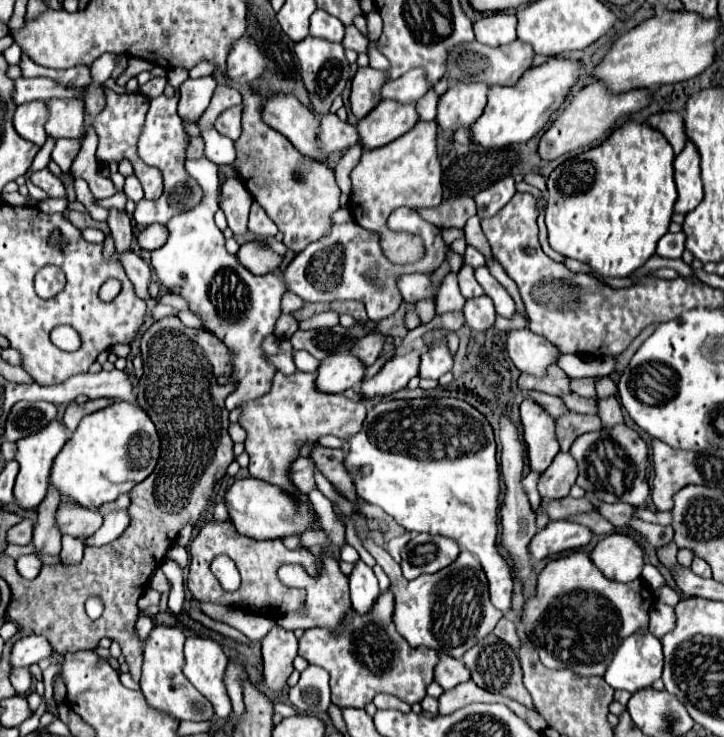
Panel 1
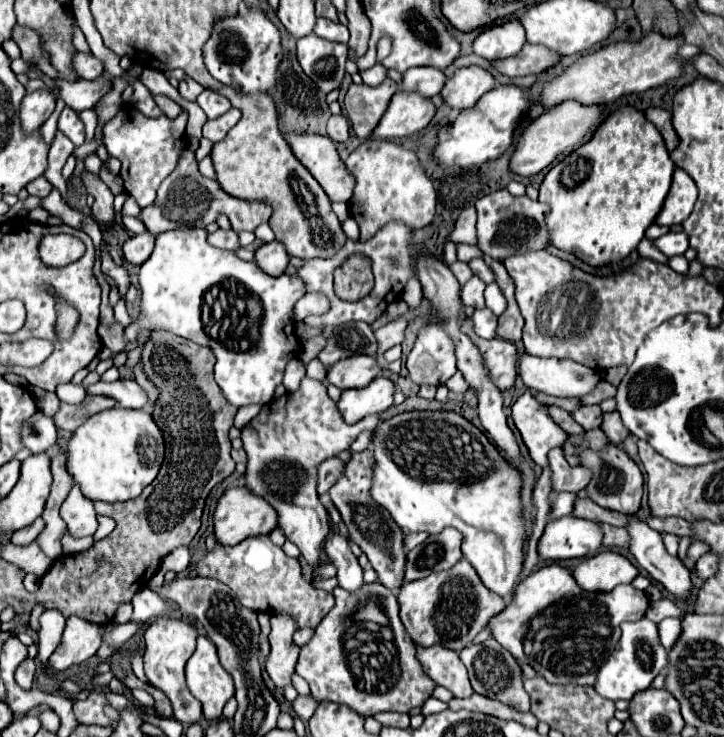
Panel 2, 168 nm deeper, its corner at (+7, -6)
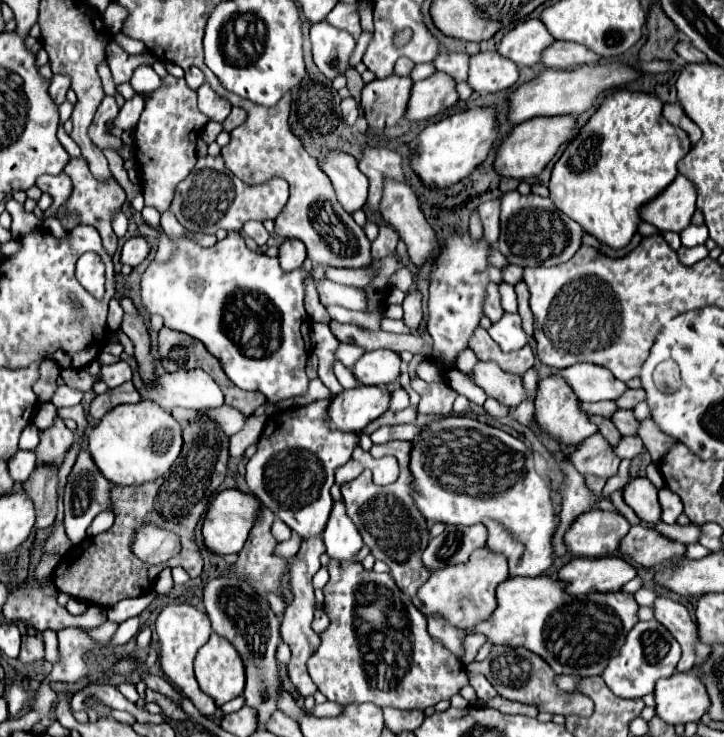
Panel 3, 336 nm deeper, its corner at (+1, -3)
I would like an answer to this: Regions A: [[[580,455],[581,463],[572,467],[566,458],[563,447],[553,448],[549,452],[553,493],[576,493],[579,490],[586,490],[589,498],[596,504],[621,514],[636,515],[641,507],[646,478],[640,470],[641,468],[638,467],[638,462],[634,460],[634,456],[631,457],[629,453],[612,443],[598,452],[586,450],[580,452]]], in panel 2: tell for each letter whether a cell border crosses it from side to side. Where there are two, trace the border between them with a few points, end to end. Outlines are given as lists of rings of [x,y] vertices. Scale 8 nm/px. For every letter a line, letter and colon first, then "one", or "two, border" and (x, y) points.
A: two, border (580, 464), (587, 467), (592, 473), (585, 489)

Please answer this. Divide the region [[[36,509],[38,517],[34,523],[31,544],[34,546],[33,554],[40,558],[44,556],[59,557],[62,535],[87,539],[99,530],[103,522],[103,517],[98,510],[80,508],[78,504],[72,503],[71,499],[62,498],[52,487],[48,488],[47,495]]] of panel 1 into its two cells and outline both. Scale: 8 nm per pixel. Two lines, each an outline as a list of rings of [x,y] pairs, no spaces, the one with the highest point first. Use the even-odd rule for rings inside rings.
[[[49,487],[47,495],[36,508],[38,517],[34,523],[31,540],[31,544],[34,546],[33,554],[36,557],[59,557],[61,553],[62,534],[55,525],[55,514],[61,500],[61,495],[54,488]]]
[[[62,498],[55,514],[55,525],[59,533],[78,538],[87,539],[99,530],[102,522],[103,517],[98,510],[80,508],[71,499]]]

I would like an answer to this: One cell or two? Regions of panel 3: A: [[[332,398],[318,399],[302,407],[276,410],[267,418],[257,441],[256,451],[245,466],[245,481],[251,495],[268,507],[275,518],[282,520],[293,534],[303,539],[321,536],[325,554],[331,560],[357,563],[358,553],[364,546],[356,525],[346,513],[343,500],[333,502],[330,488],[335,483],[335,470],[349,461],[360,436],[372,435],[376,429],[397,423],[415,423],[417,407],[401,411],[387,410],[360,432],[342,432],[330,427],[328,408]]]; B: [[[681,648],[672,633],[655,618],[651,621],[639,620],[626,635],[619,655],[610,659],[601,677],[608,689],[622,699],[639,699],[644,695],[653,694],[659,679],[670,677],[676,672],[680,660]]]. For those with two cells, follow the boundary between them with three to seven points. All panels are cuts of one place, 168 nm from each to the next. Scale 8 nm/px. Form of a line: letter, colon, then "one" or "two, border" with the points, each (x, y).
A: two, border (333, 502), (327, 519), (322, 535)
B: one

